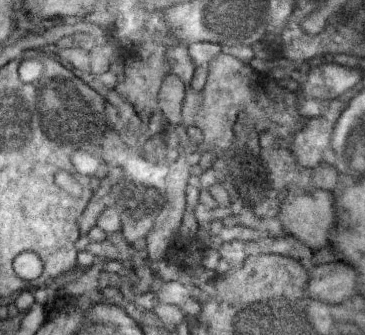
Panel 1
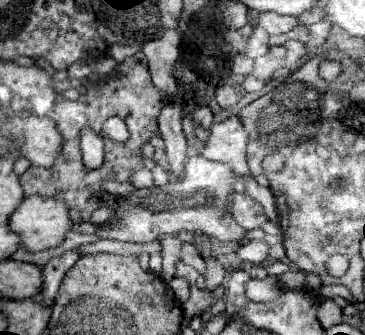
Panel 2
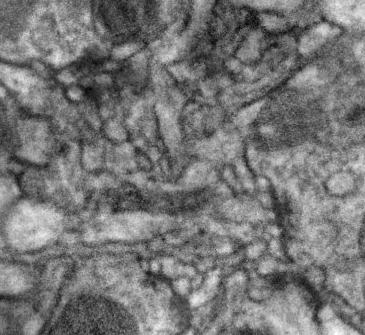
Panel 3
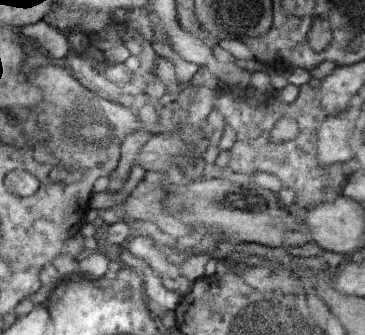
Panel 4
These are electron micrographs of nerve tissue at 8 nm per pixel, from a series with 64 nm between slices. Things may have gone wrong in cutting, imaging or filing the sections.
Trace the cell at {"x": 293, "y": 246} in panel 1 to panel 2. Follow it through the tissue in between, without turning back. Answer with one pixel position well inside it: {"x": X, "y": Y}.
{"x": 52, "y": 274}

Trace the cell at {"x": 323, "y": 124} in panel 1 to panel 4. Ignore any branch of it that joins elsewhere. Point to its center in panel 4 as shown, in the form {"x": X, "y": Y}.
{"x": 334, "y": 136}

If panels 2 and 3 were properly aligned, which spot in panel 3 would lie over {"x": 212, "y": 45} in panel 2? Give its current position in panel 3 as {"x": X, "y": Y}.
{"x": 212, "y": 45}

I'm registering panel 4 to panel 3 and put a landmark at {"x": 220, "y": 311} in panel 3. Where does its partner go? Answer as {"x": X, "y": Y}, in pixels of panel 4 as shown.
{"x": 144, "y": 311}

